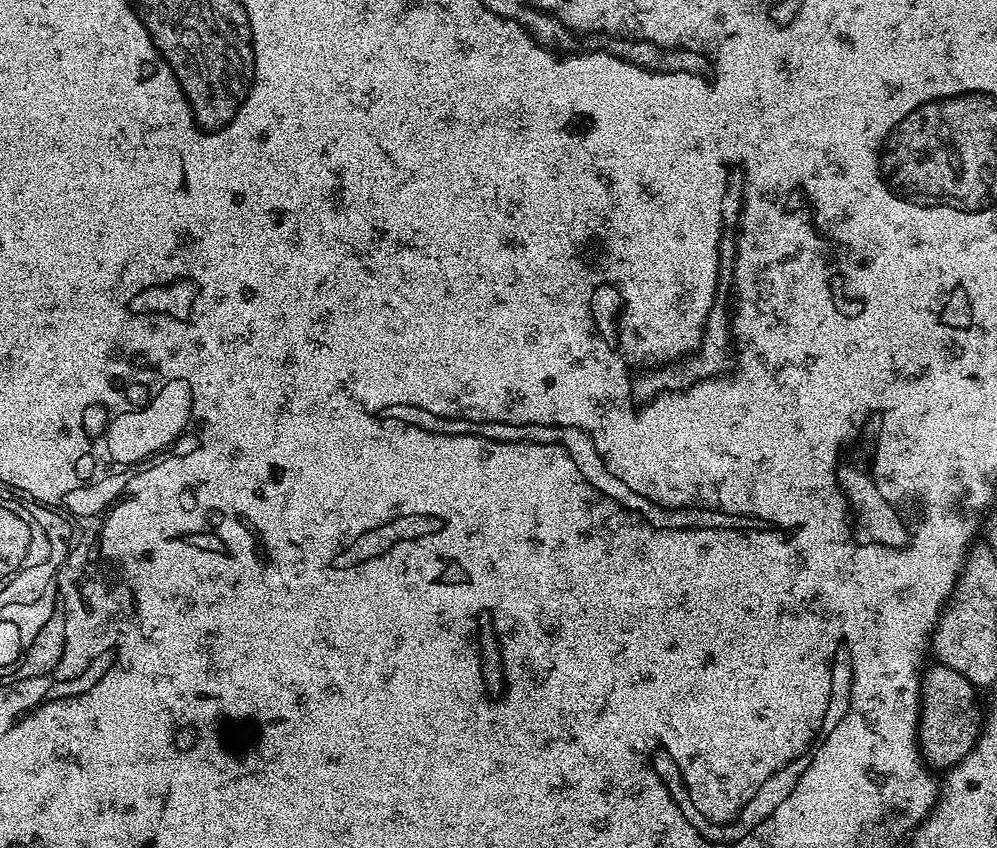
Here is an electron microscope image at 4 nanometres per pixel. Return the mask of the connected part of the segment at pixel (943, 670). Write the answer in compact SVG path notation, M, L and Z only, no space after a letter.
M939 662L930 664L923 669L920 682L920 727L916 730L916 738L920 755L929 769L947 770L972 752L980 734L978 716L976 720L978 692L969 680L958 674L958 670Z

